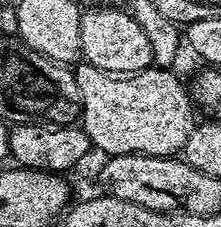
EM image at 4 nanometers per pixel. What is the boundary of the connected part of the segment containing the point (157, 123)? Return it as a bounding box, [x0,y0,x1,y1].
[74,61,194,156]

